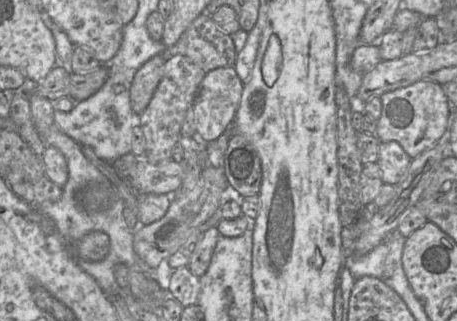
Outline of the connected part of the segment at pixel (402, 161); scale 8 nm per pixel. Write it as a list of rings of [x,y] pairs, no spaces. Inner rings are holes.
[[[396,141],[381,142],[377,165],[384,184],[397,185],[405,176],[411,158]]]

